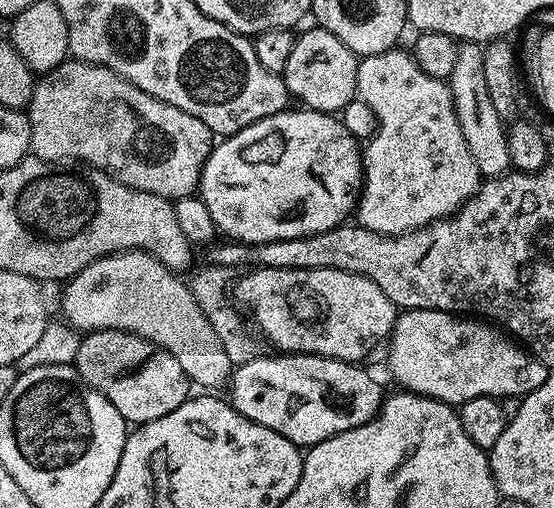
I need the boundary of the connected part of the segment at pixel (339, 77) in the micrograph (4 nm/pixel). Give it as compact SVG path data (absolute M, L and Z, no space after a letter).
M322 28L307 30L296 37L289 64L285 64L281 75L287 91L296 103L309 110L321 110L324 114L335 114L357 97L357 68L359 58L345 48L333 32Z

